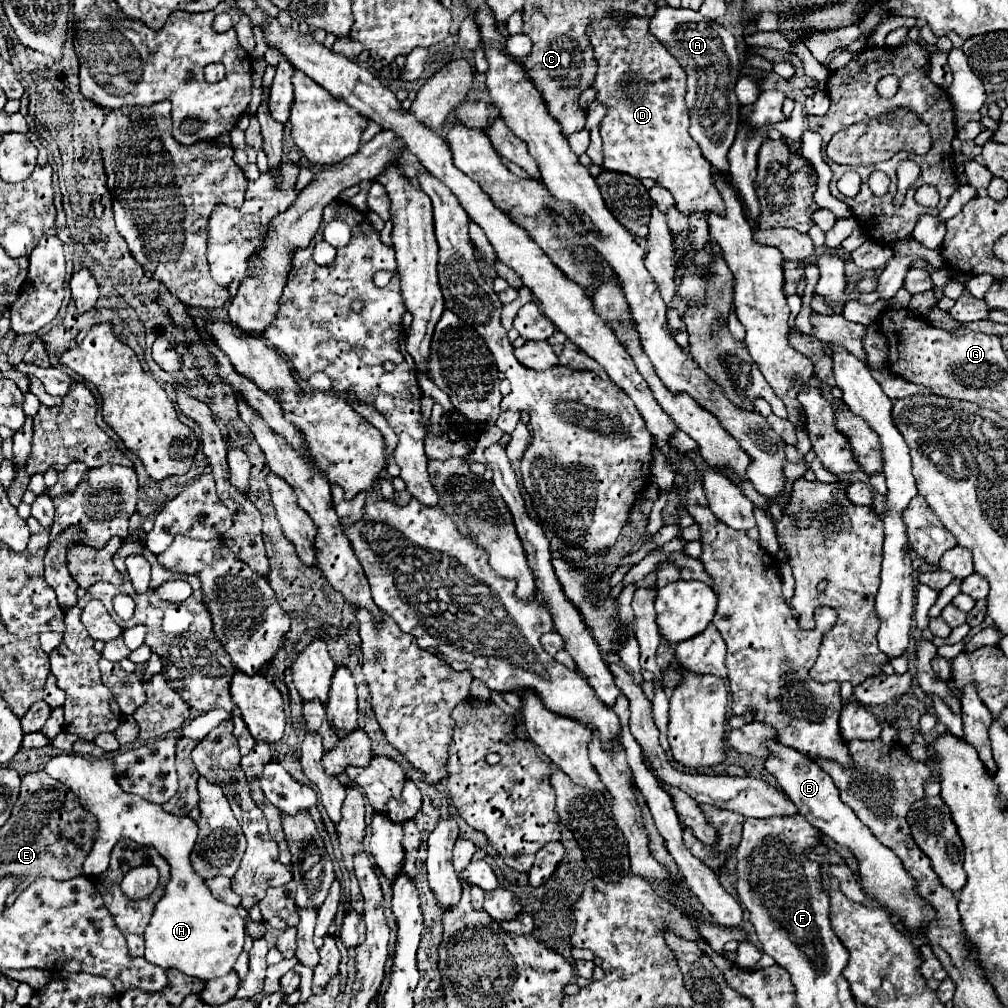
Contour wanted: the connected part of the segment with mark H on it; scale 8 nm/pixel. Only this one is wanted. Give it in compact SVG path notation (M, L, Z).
M61 754L47 762L45 772L63 782L79 798L83 808L99 820L99 838L83 864L87 876L95 878L107 870L109 854L121 838L153 846L169 862L171 880L145 928L145 960L165 970L177 968L201 980L213 980L231 972L235 960L243 952L245 920L235 906L215 900L205 880L191 866L189 854L197 840L197 824L189 816L171 816L163 812L159 804L147 802L135 794L125 794L115 782L111 758L97 758L93 762L77 754Z

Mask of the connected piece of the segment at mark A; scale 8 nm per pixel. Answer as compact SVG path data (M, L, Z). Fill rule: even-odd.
M661 6L649 20L649 32L667 48L667 52L679 60L687 70L699 70L699 84L687 84L687 108L691 114L691 138L699 144L703 158L717 174L729 176L727 152L739 130L739 102L735 96L735 82L739 78L739 56L735 36L715 20L703 18L695 10ZM709 80L709 92L699 92Z

